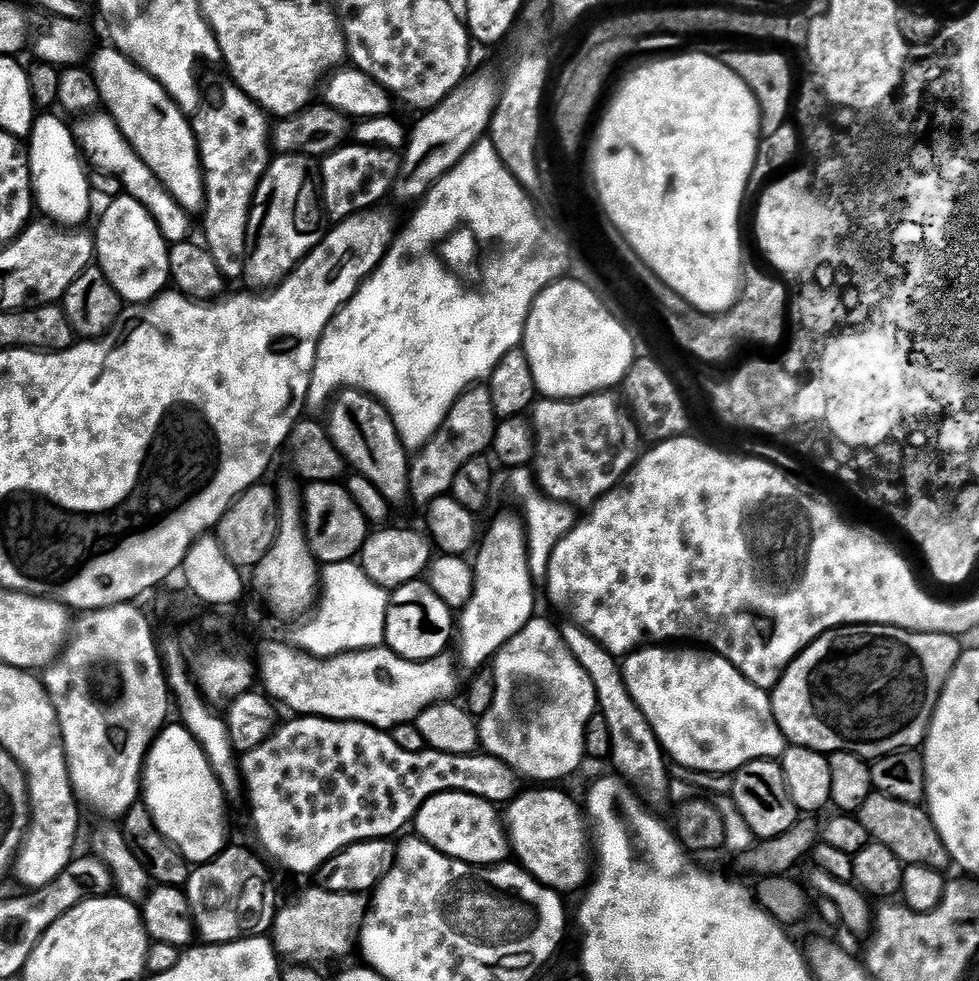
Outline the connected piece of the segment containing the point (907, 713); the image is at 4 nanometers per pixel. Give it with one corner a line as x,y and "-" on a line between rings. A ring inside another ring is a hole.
846,624
842,628
832,628
824,632
817,640
801,650
800,655
788,665
787,670
780,676
776,687
771,689
770,699
772,713
776,725
782,730
785,741
798,748
809,748
815,752
831,754
833,752
853,752
871,762
891,752
916,750
928,738
928,725
932,723
932,715
936,713
936,703
944,692
950,674
956,668
962,655
961,641
955,636
934,634
933,632
908,632
905,628
896,628
892,624

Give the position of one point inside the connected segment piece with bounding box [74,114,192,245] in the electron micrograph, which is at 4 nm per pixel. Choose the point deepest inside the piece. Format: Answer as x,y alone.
99,140

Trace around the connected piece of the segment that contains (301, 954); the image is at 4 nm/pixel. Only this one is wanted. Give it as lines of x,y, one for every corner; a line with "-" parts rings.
316,886
304,893
297,904
290,904
286,908
281,907
276,914
276,920
272,923
270,939
277,953
290,956
294,962
316,962
312,960
324,956
344,956
348,947
354,944
354,929
357,927
356,915
360,912
361,897
346,892
327,892
323,886

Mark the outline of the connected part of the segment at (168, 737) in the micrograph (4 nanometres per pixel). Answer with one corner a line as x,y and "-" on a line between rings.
170,724
157,733
144,763
141,787
143,801
151,811
159,832
179,849
184,859
191,865
202,865
224,850
228,842
224,818
227,806
226,797
200,744
190,735
185,726
182,724
171,726

